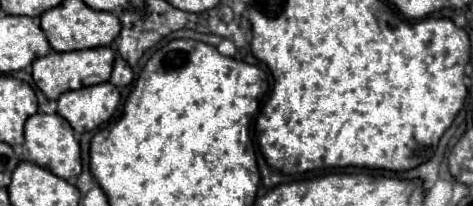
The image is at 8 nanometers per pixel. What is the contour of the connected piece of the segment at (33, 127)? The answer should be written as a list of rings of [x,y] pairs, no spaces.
[[[36,113],[32,115],[26,125],[24,125],[24,161],[36,163],[40,167],[50,169],[52,173],[56,173],[58,177],[64,179],[72,179],[78,177],[82,171],[82,159],[80,159],[80,143],[74,137],[72,127],[68,125],[68,121],[64,121],[64,117],[60,117],[58,113],[54,115],[46,115],[46,113]]]

